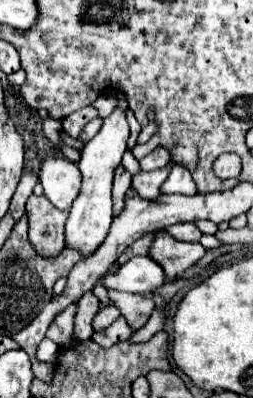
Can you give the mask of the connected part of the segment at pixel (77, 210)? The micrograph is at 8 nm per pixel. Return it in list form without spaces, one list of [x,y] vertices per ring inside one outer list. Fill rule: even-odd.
[[[112,89],[110,93],[116,97],[118,105],[104,119],[98,135],[90,139],[80,153],[78,169],[82,173],[82,189],[80,189],[80,195],[74,199],[66,221],[66,245],[76,247],[84,257],[96,251],[96,247],[100,247],[112,223],[112,177],[114,177],[114,169],[122,161],[122,153],[126,151],[126,141],[130,135],[130,129],[126,123],[126,95],[118,89]]]

